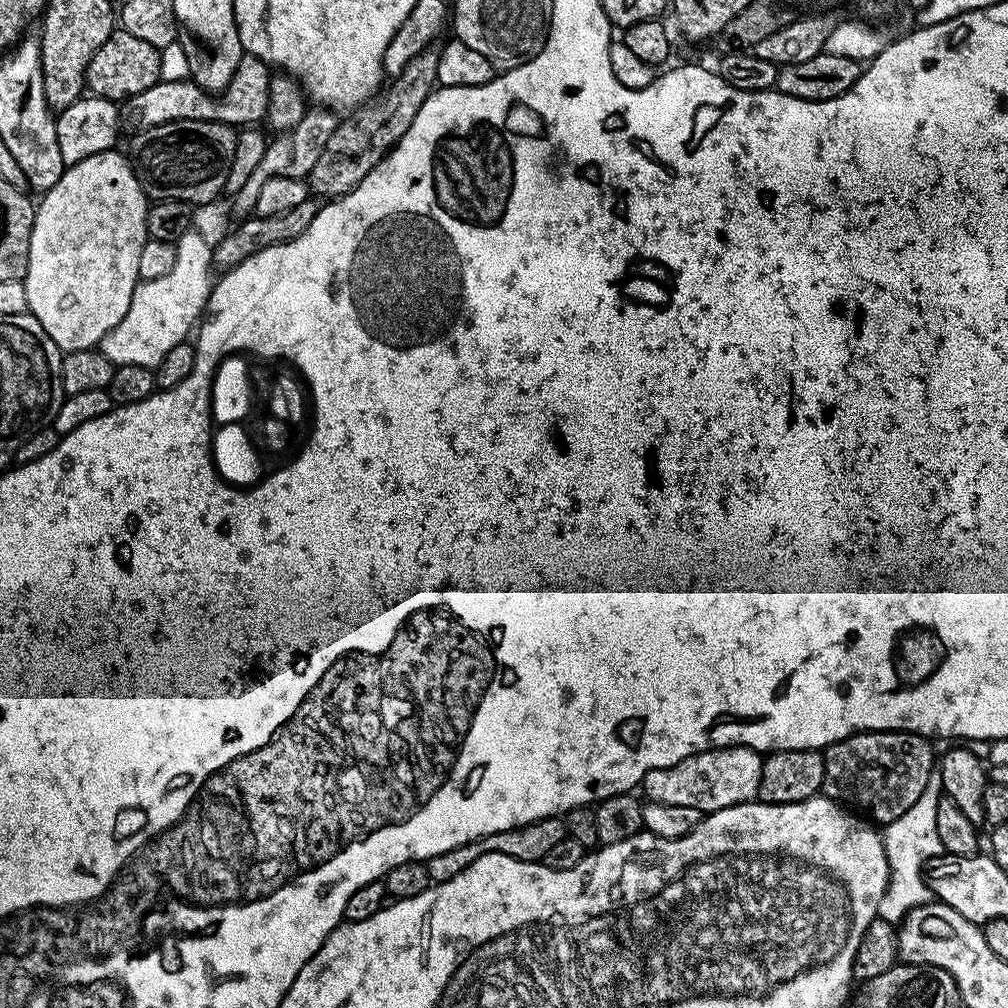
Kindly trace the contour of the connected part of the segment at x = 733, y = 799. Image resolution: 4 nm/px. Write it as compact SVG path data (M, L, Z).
M711 748L709 752L682 758L682 762L674 766L650 770L650 774L644 776L642 791L654 804L686 806L701 814L717 812L756 800L763 765L761 753L752 748Z

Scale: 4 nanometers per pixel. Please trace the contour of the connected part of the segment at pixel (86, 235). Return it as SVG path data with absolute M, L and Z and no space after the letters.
M120 150L94 154L65 167L62 178L35 205L36 217L30 234L30 258L22 281L28 312L38 318L42 330L60 347L61 353L99 345L104 335L130 310L130 298L141 283L138 261L148 235L150 197L144 193L133 161Z

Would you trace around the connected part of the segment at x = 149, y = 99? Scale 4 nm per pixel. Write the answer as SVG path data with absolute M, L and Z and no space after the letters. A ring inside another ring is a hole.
M246 54L240 59L234 78L230 78L223 92L217 96L205 92L192 83L191 79L183 79L164 78L159 84L150 86L150 90L137 96L129 96L126 101L126 128L128 124L129 133L145 132L154 126L162 126L175 120L216 120L219 124L256 126L267 117L270 68L256 56Z

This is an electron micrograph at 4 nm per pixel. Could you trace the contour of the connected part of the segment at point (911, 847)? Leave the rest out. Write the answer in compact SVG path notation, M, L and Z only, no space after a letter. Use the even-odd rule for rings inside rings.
M933 770L930 782L926 782L926 790L922 790L922 798L918 798L918 802L914 802L914 806L910 806L910 810L906 810L902 818L890 822L883 829L884 849L888 859L888 888L880 903L878 916L881 920L899 922L911 908L929 903L930 889L926 879L926 865L933 858L945 855L942 838L938 838L936 809L943 791L939 771Z

